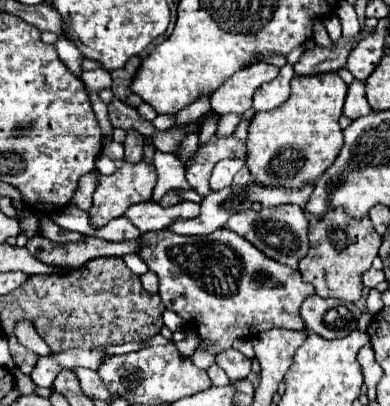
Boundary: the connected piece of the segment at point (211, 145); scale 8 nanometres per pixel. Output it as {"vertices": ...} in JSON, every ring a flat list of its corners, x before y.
{"vertices":[[213,135,205,145,201,145,195,153,193,163,187,169,187,181,199,195,209,193,209,175,217,161,221,159,247,159,247,147,237,137,217,137]]}

